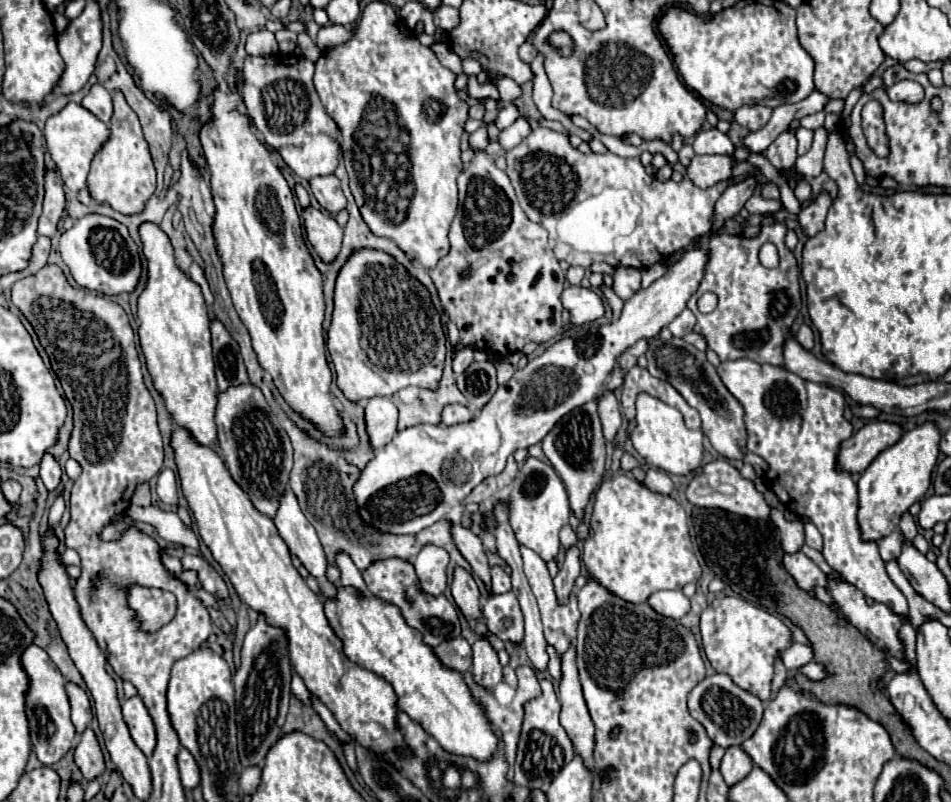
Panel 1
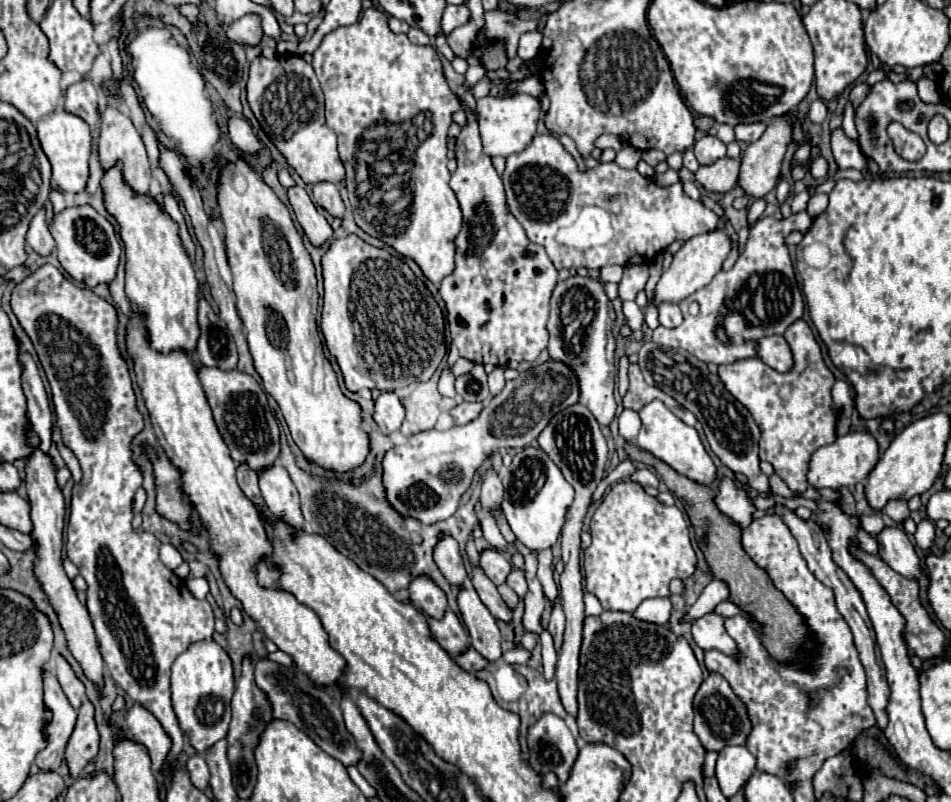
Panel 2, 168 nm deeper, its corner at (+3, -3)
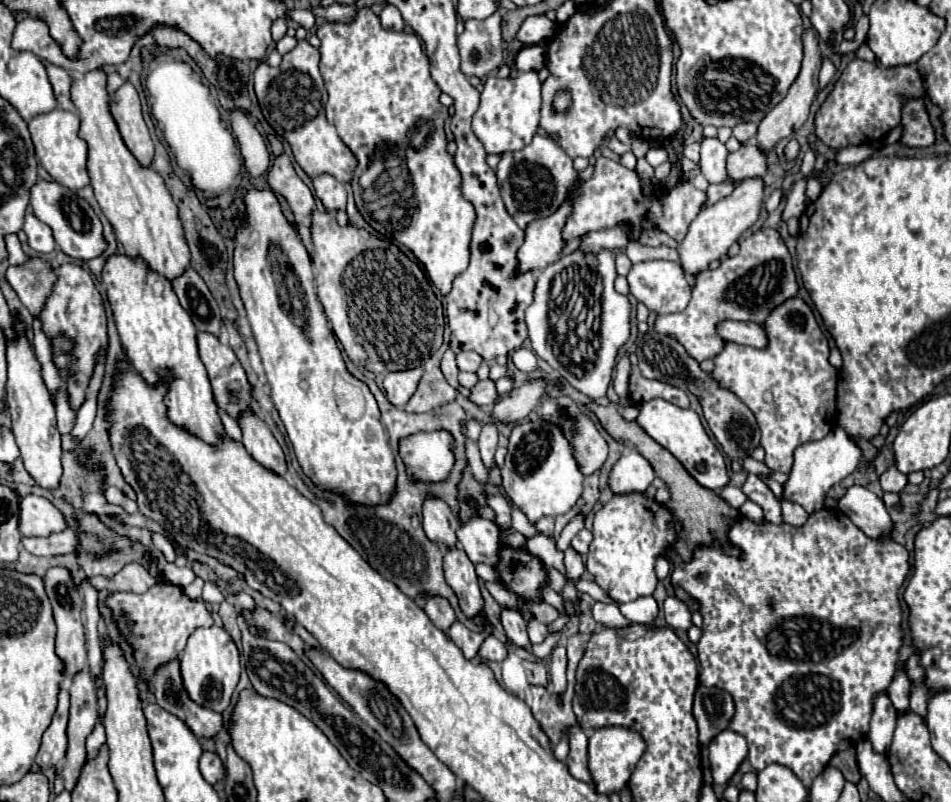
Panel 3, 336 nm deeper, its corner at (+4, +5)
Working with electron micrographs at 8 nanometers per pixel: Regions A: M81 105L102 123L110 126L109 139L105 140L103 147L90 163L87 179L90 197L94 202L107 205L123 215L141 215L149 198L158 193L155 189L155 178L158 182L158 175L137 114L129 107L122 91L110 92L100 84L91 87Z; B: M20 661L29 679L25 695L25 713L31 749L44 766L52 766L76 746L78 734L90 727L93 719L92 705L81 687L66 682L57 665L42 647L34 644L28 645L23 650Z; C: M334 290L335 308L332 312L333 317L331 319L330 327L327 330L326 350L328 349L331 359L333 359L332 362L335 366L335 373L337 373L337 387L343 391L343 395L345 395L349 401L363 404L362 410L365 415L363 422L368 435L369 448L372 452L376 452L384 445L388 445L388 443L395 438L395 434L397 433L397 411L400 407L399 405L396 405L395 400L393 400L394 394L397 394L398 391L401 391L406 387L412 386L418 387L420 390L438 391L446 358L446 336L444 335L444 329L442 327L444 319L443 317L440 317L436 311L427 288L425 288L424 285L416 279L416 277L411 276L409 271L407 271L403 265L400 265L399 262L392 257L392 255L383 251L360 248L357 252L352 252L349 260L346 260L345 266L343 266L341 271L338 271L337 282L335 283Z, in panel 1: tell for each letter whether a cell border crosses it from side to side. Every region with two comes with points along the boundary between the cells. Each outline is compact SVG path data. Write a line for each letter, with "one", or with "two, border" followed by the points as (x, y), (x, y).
A: two, border (112, 92), (113, 112), (109, 119), (109, 124)
B: two, border (66, 682), (64, 691), (68, 699), (70, 721), (78, 733)
C: two, border (392, 398), (378, 395), (372, 396), (362, 403)

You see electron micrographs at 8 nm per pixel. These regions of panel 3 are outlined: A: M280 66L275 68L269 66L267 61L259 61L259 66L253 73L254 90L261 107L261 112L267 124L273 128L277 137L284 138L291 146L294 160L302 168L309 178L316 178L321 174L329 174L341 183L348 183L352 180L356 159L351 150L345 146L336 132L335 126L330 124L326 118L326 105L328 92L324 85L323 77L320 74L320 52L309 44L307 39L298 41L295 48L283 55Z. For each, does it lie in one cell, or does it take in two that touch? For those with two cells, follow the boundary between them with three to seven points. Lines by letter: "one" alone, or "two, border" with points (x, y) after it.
A: one

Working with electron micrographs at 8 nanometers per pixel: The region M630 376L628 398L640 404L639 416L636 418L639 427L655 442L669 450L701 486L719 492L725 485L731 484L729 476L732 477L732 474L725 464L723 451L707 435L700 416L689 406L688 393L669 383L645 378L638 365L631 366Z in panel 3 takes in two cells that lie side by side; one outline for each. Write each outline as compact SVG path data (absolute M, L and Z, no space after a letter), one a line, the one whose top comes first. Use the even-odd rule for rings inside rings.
M638 365L631 366L631 378L629 379L628 398L635 403L647 402L653 398L663 398L682 409L690 408L690 398L684 390L677 389L669 383L659 380L645 378Z
M653 398L641 403L636 423L655 442L669 450L701 486L719 492L725 485L731 484L729 476L732 477L732 474L729 466L725 464L723 451L720 451L714 440L707 435L699 417L691 407L682 409L663 398Z

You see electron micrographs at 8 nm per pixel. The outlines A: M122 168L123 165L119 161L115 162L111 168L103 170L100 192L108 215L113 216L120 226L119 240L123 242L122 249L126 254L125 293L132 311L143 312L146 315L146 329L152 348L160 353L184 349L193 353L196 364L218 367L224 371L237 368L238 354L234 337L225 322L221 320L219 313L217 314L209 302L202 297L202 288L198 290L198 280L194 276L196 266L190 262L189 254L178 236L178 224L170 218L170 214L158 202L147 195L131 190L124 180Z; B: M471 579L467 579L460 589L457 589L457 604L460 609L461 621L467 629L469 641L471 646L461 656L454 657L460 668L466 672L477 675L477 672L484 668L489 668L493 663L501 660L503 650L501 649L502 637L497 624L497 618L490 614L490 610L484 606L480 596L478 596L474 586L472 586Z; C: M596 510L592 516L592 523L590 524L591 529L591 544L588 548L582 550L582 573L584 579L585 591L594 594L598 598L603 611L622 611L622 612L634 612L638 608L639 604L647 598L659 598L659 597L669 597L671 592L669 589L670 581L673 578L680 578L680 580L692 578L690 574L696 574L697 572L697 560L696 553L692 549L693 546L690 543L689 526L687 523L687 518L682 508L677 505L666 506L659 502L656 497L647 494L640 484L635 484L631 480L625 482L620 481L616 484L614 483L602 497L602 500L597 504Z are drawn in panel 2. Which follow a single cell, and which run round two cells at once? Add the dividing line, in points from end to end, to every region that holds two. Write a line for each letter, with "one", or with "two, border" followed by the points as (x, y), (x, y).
A: two, border (201, 295), (197, 300), (196, 314), (199, 334), (193, 353)
B: two, border (471, 646), (481, 654), (491, 664)
C: one

